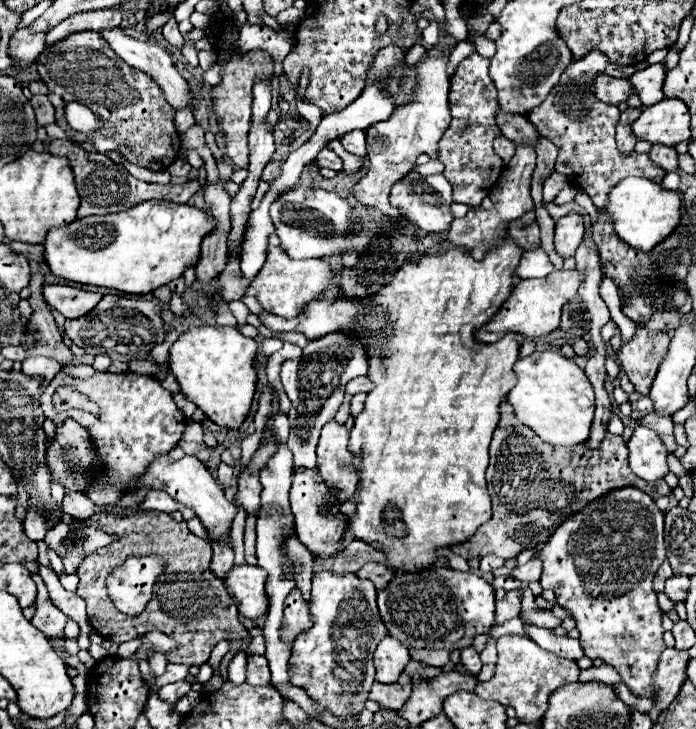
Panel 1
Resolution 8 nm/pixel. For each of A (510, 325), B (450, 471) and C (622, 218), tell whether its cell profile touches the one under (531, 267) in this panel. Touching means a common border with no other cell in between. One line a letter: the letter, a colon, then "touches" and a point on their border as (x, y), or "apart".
A: touches (539, 277)
B: touches (519, 262)
C: apart

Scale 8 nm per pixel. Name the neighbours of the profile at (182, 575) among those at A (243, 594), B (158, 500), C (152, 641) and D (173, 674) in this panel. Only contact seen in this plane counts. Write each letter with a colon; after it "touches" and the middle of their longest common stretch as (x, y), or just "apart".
A: touches (231, 596)
B: touches (157, 511)
C: touches (166, 634)
D: touches (179, 663)

